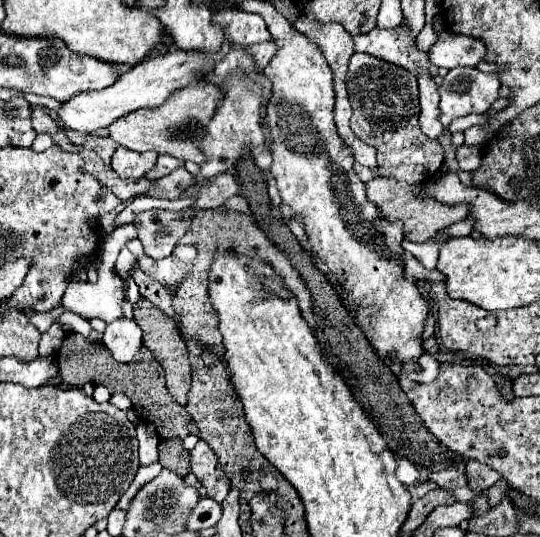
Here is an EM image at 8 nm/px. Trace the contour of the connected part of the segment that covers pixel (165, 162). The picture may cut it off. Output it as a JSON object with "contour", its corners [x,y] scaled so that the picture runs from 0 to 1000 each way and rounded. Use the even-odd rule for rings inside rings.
{"contour":[[[294,287],[291,305],[269,324],[269,331],[272,331],[272,335],[291,335],[291,331],[298,331],[298,328],[309,328],[313,320],[320,320],[320,317],[331,313],[331,309],[339,309],[339,298],[328,298],[328,294],[320,294],[320,291],[313,291],[313,287]]]}

